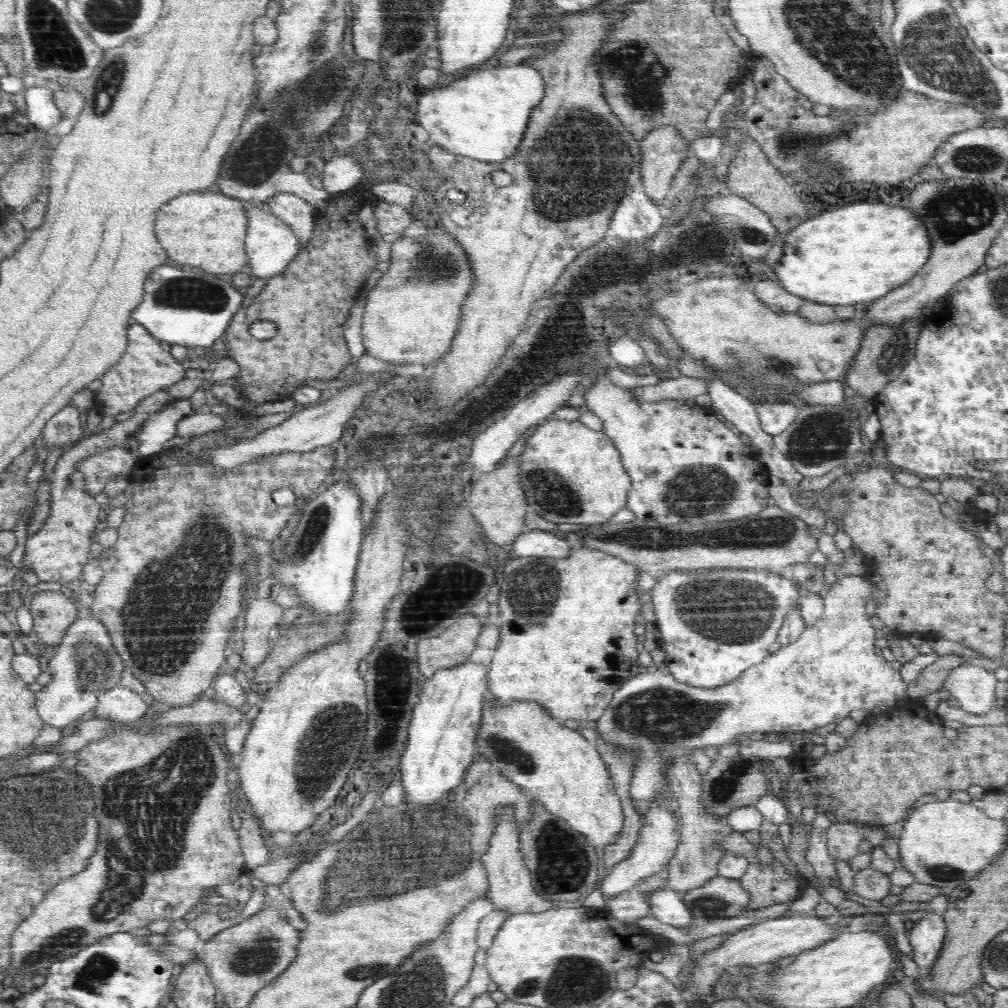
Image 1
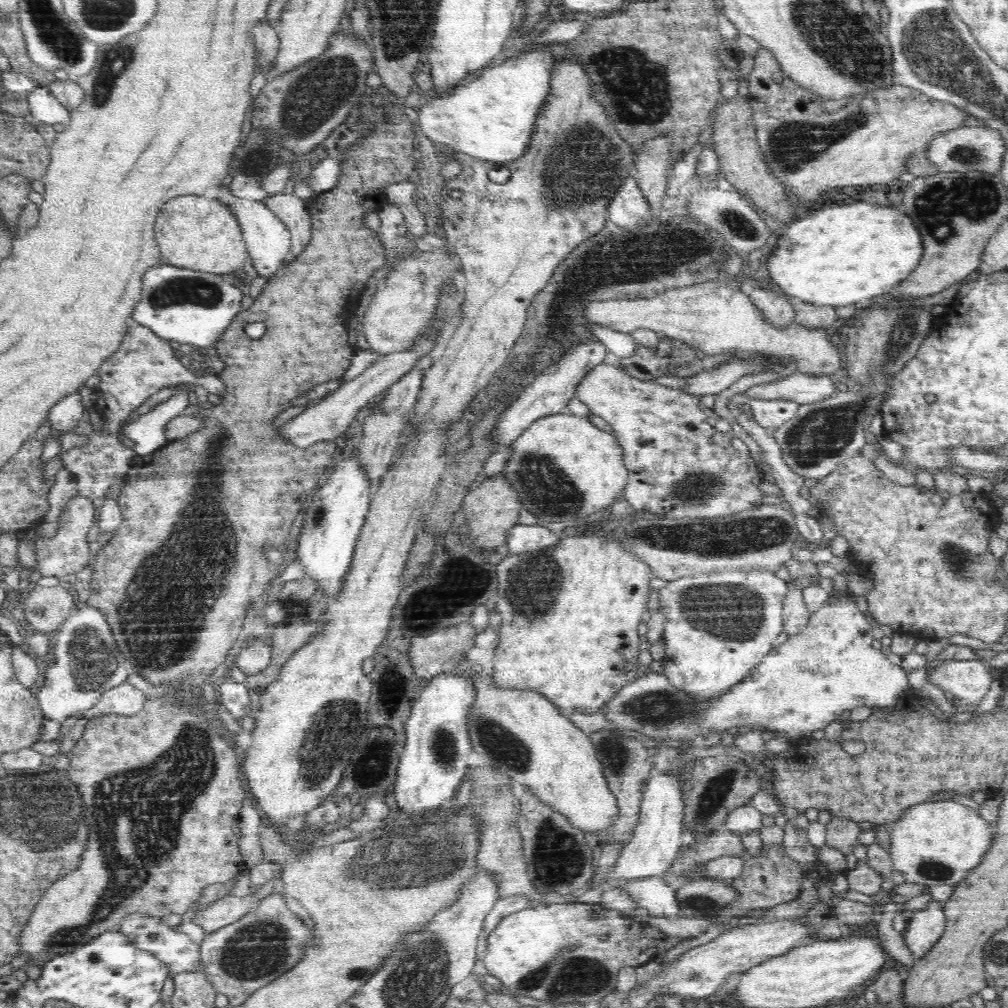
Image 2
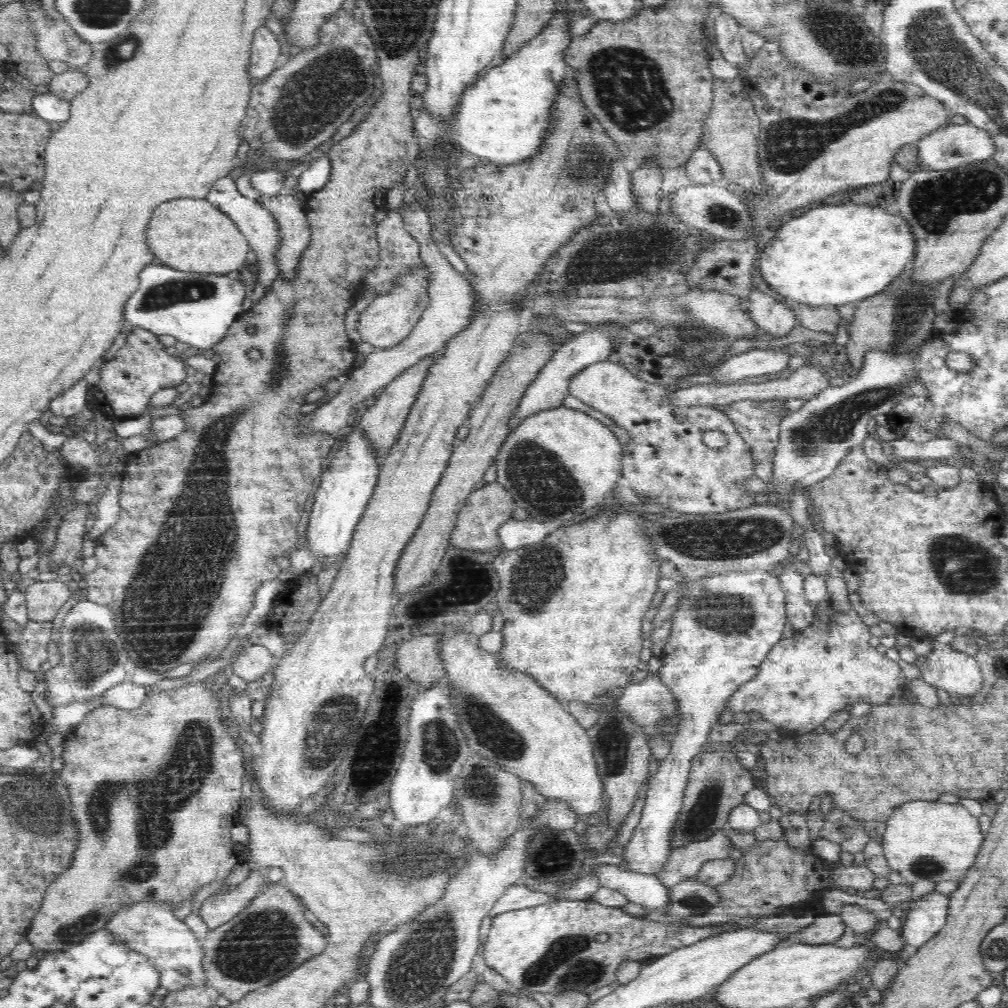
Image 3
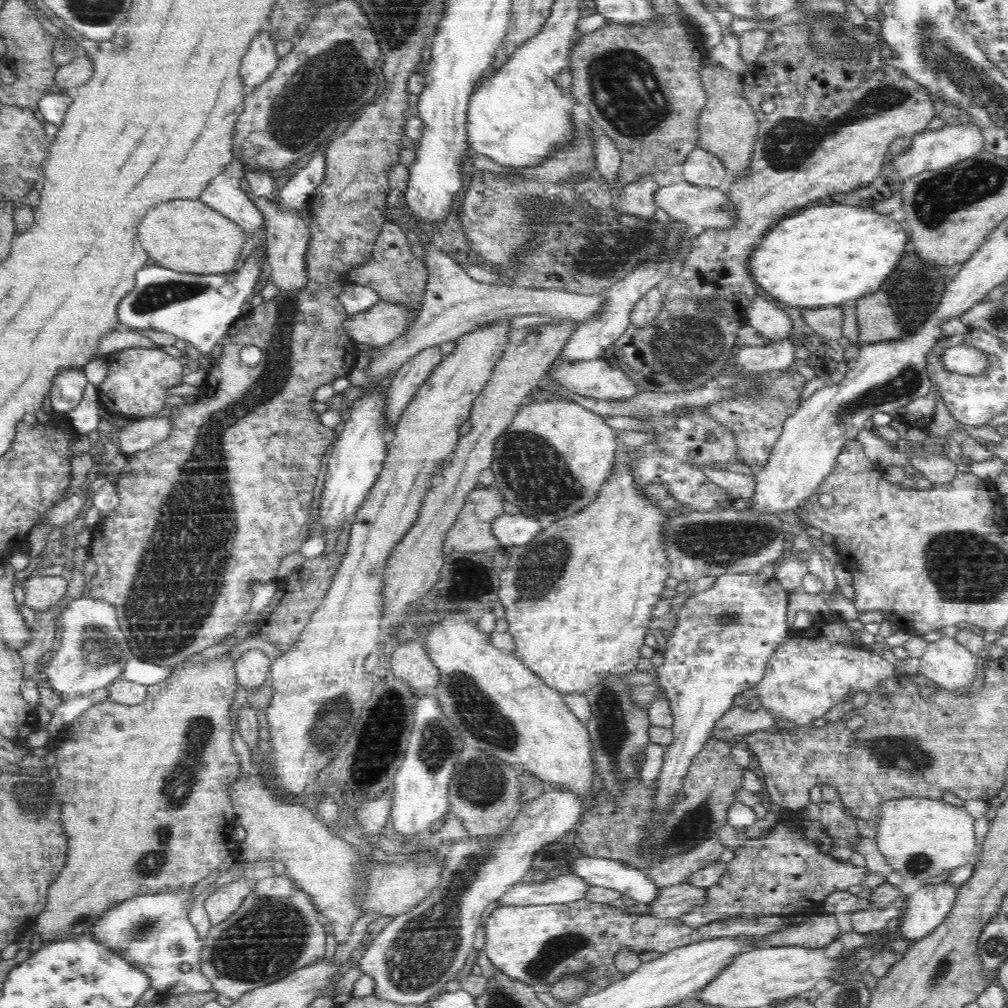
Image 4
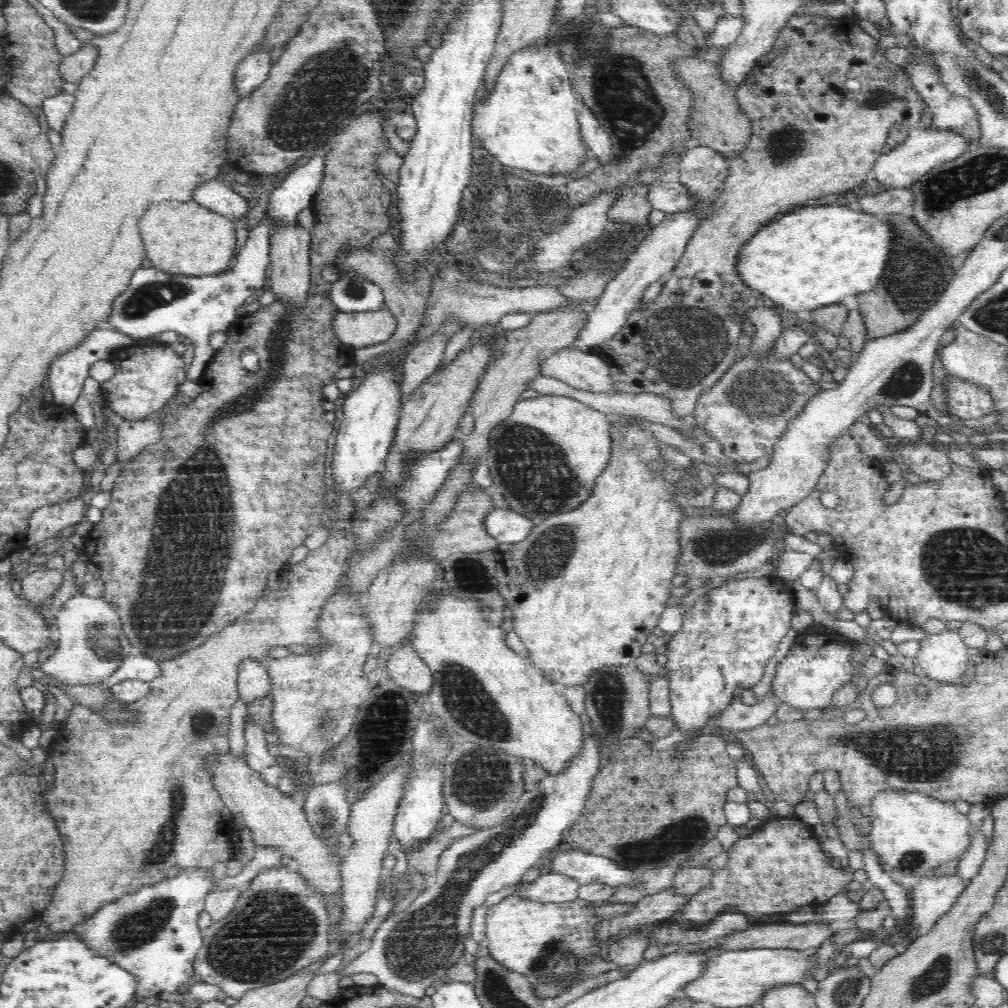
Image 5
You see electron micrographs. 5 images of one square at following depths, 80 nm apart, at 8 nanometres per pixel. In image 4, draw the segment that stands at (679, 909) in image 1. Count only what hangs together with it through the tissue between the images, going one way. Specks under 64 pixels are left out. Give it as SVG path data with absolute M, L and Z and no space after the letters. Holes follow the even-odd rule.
M580 856L570 864L568 872L580 876L589 886L613 889L640 903L650 904L659 894L645 870L619 860Z

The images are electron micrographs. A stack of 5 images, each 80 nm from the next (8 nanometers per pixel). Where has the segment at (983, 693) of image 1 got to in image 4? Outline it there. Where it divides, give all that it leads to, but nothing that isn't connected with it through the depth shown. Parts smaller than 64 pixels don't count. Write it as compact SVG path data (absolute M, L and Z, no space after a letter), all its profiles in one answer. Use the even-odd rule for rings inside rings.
M946 636L928 644L919 658L919 673L946 690L970 689L977 679L977 659L956 638Z

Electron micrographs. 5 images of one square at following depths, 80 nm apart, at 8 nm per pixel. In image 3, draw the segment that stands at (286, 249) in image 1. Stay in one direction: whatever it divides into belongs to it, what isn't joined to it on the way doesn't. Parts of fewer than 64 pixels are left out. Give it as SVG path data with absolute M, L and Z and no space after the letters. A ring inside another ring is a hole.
M240 166L235 167L227 175L218 177L212 191L206 196L206 200L212 202L224 214L230 216L240 229L240 232L246 237L250 248L254 250L254 254L258 257L258 266L260 267L258 268L258 281L264 288L268 288L277 279L276 257L274 257L274 254L276 254L275 248L280 244L276 222L273 222L272 215L269 214L266 208L260 206L260 203L257 203L255 199L248 199L242 193L238 192L235 181L237 173L239 173L237 169L240 169Z

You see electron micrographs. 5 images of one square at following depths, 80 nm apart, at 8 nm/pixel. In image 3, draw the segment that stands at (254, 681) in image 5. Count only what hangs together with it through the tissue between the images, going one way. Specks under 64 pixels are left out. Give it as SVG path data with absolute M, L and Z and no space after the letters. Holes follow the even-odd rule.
M247 645L236 655L232 664L232 674L240 677L246 683L254 682L269 673L274 665L274 656L264 646Z

